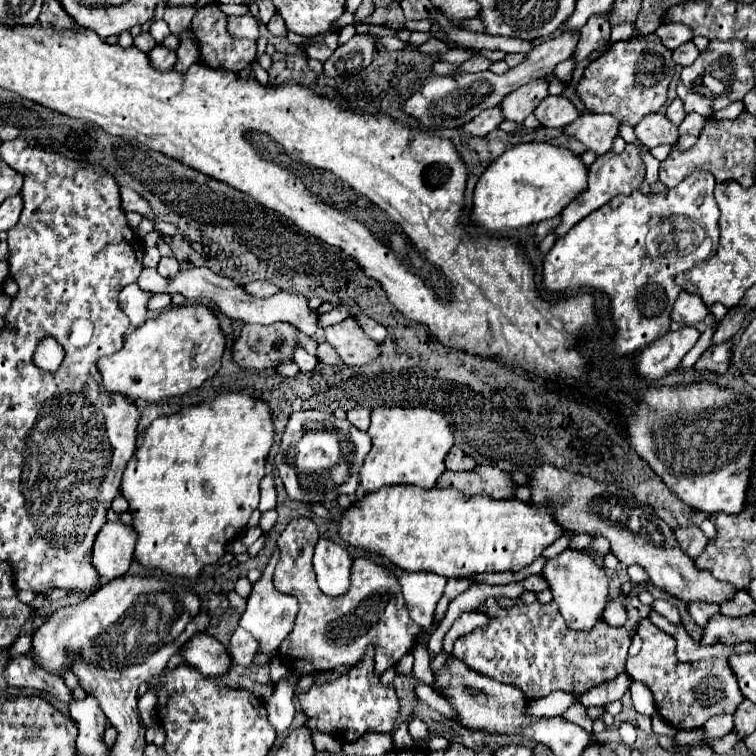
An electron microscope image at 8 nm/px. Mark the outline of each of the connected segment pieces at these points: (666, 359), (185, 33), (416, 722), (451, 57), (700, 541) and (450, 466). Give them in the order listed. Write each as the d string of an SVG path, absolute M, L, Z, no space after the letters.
M682 326L676 332L668 332L656 343L642 350L636 366L638 374L646 380L660 380L662 376L678 368L678 364L682 362L686 352L698 342L700 335L692 326Z
M186 28L178 34L178 64L174 66L174 70L178 72L184 72L188 70L192 64L196 64L200 60L200 42L196 40L192 28Z
M414 718L414 720L410 722L410 734L412 734L412 738L416 738L416 740L424 738L424 736L428 734L428 726L426 726L426 722L422 722L420 718Z
M454 48L454 50L448 50L448 52L442 56L442 60L444 60L444 62L462 64L462 62L466 62L470 56L474 56L474 52L470 52L470 50L464 50L464 48Z
M680 526L678 530L674 530L674 536L680 544L680 548L690 556L690 558L698 558L700 552L706 548L708 538L704 536L704 532L698 526Z
M454 446L448 456L446 456L446 470L452 470L452 472L468 472L476 468L476 462L474 458L466 456L458 446Z

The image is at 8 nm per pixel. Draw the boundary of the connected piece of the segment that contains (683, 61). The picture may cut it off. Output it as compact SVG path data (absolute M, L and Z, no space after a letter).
M686 42L686 44L682 44L682 46L678 46L676 50L674 50L674 62L678 64L678 66L690 66L696 58L698 58L698 48L694 46L694 42Z

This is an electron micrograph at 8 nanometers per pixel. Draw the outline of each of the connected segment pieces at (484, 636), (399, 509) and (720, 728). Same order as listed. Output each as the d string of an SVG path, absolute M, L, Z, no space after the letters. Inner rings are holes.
M488 598L476 612L490 616L490 624L460 636L452 656L488 678L520 688L528 700L538 700L556 690L572 692L578 700L592 686L612 680L626 670L630 636L624 626L614 628L600 618L592 632L572 632L560 616L556 602L498 606L496 598Z
M384 486L376 492L368 492L364 494L358 502L352 502L340 516L340 522L338 522L338 536L352 544L352 546L358 546L358 548L364 548L372 554L378 554L382 558L388 558L396 568L402 568L402 570L408 570L408 572L434 572L434 574L440 574L440 576L446 576L446 578L470 578L470 576L476 576L476 574L486 574L486 572L518 572L522 568L526 568L528 564L532 564L546 546L550 546L556 538L560 538L562 534L562 528L560 524L554 520L552 512L548 508L536 508L536 504L526 504L526 502L520 502L520 500L492 500L490 496L468 496L468 494L462 494L458 492L456 488L430 488L430 490L420 490L416 486Z
M730 714L712 716L712 718L706 722L706 730L708 730L714 738L720 738L720 736L726 736L726 734L732 730L733 722L734 717Z

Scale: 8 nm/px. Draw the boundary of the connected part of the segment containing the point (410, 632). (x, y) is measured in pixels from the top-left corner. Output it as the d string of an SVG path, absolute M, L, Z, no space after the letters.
M294 518L278 538L280 558L274 570L274 586L278 590L288 590L288 594L300 602L296 626L280 644L280 658L284 662L294 660L294 674L306 676L344 664L352 666L372 644L376 648L376 674L382 674L412 650L412 644L416 644L416 634L422 632L420 626L408 616L408 608L404 610L398 578L394 576L394 570L386 570L368 558L356 558L350 592L340 598L324 596L312 568L318 538L318 528L310 518Z

